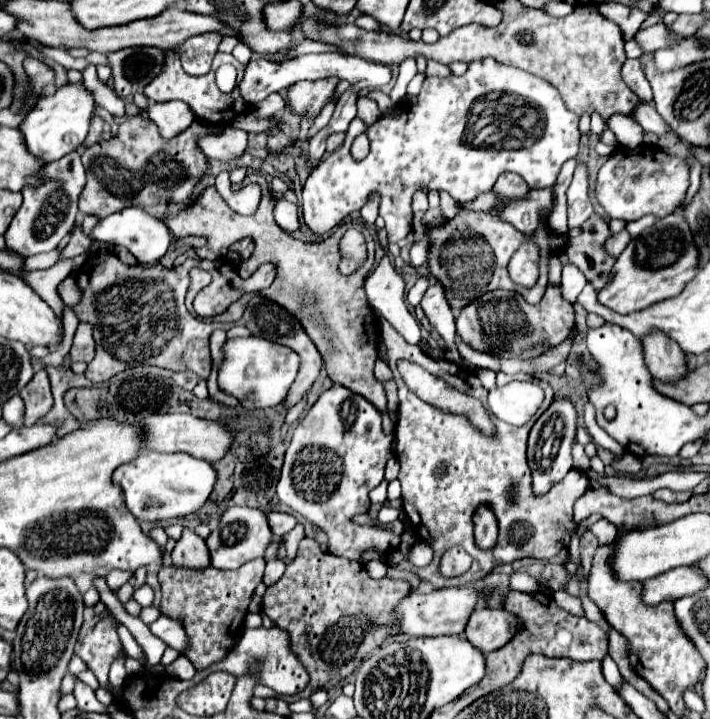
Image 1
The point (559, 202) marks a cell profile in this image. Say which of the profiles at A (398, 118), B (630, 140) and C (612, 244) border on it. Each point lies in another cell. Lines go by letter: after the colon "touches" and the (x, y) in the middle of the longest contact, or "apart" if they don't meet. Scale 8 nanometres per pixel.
A: touches (559, 169)
B: apart
C: apart

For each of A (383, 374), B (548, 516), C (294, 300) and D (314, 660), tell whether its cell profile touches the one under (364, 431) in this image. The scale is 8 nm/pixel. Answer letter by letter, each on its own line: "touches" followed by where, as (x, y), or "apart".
A: apart
B: touches (394, 445)
C: touches (359, 395)
D: touches (346, 558)

